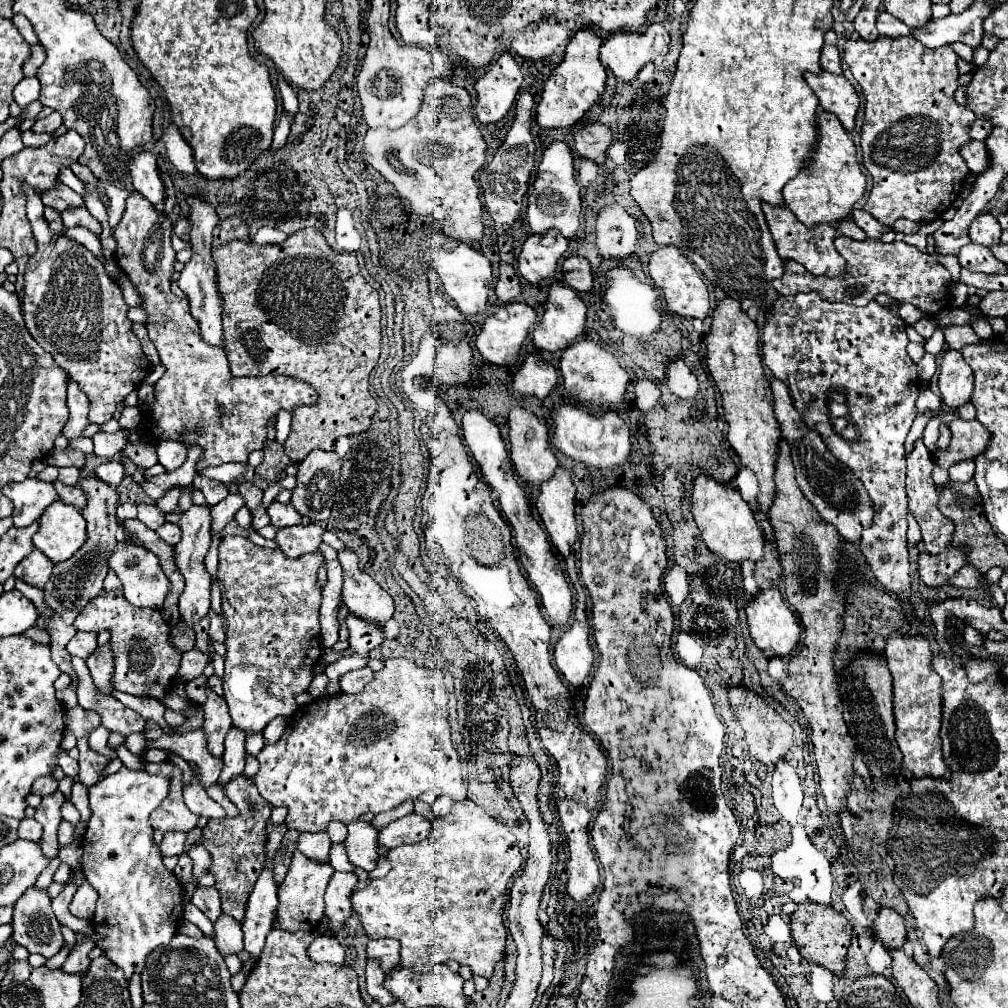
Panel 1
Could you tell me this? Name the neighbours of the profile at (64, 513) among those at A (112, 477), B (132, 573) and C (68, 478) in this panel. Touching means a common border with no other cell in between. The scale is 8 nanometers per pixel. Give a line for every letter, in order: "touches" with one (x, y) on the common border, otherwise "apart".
A: apart
B: apart
C: apart

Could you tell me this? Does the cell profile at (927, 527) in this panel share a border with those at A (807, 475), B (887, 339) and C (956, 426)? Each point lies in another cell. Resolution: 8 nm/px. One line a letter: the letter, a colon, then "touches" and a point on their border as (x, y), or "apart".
A: apart
B: touches (907, 501)
C: touches (933, 458)

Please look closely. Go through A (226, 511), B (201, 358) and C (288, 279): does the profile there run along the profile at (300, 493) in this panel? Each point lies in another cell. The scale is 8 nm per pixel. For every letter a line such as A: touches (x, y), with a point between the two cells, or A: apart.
A: apart
B: apart
C: touches (315, 449)

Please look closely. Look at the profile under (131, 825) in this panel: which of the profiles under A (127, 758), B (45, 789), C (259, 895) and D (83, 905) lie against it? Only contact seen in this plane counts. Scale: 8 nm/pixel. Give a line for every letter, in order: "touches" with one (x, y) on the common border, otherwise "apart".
A: touches (133, 769)
B: apart
C: apart
D: touches (97, 897)

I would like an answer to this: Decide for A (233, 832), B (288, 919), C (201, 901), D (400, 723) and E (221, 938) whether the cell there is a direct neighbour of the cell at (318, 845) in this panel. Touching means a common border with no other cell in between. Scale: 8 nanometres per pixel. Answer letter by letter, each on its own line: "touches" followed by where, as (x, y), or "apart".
A: apart
B: touches (311, 859)
C: apart
D: touches (314, 832)
E: apart

